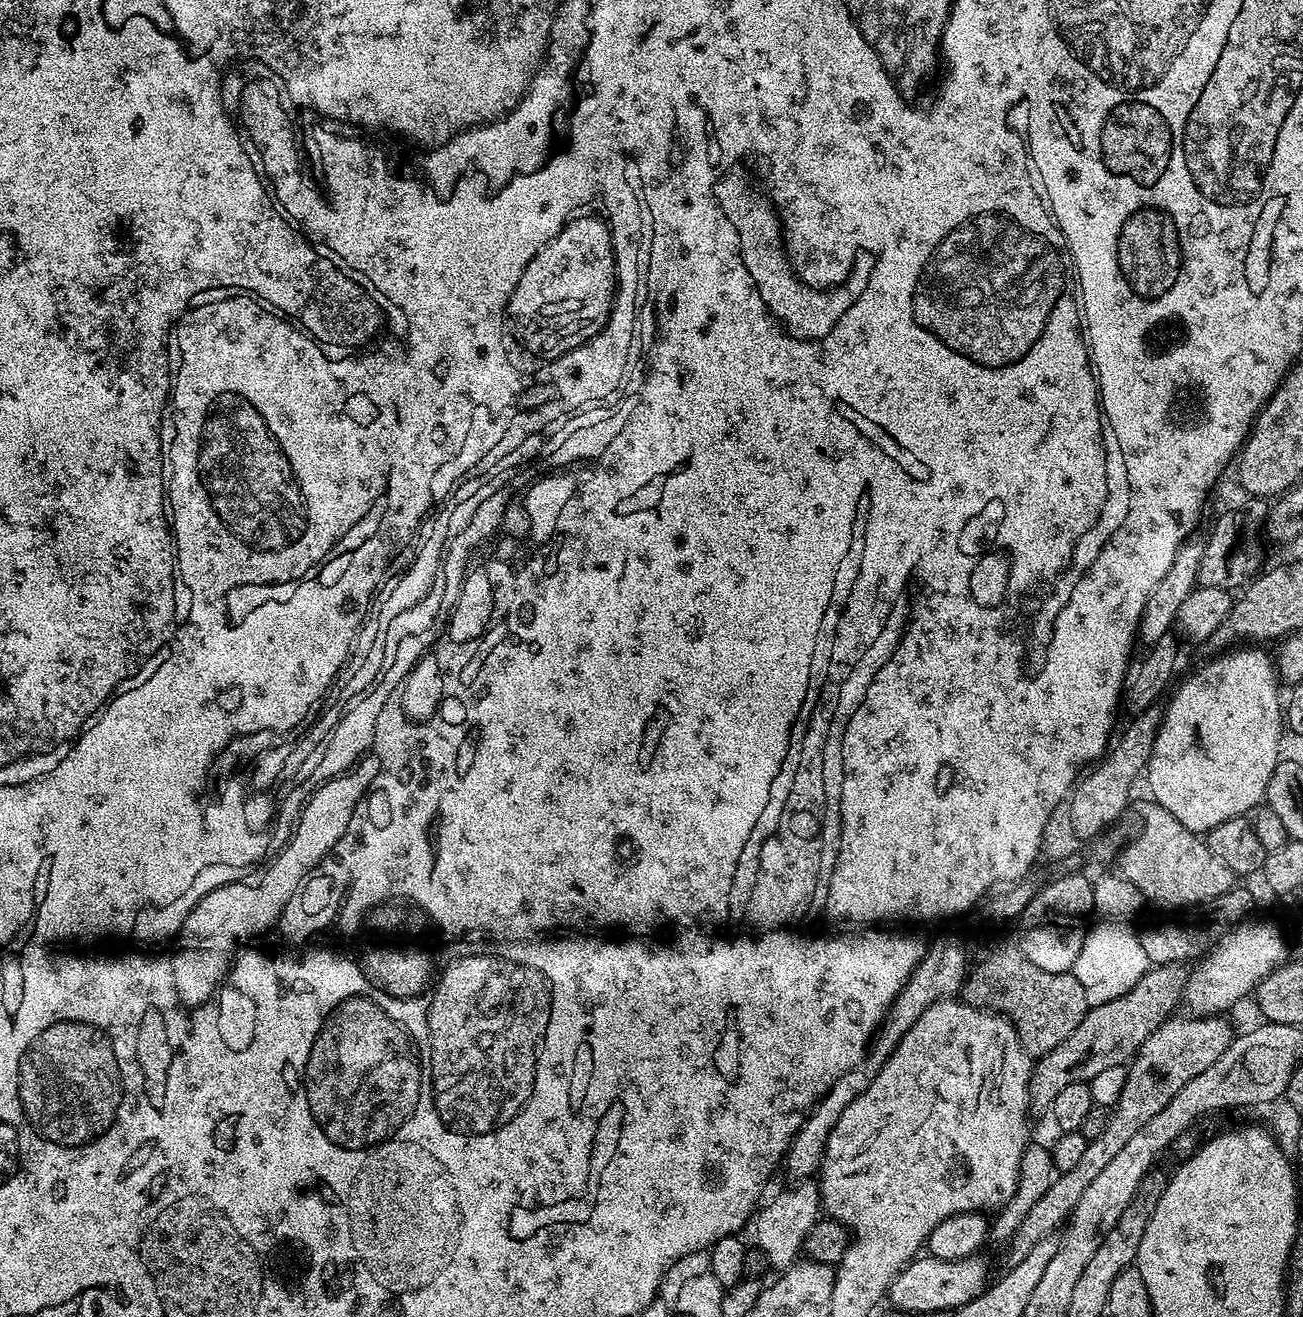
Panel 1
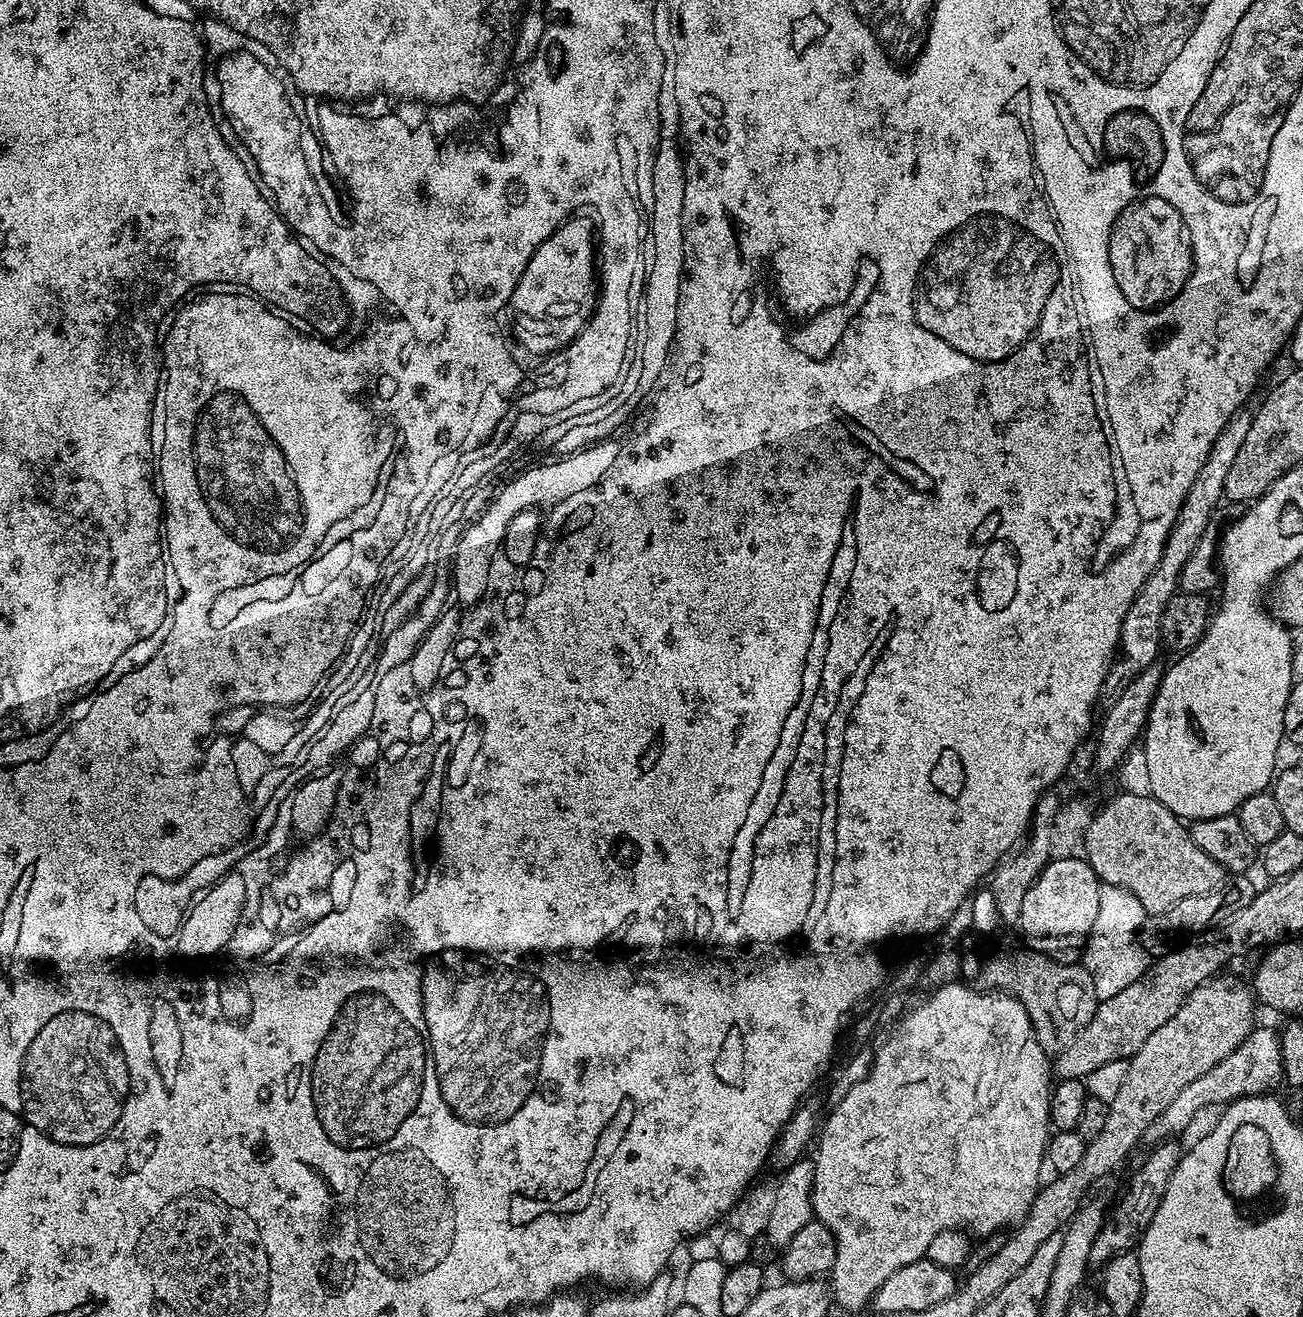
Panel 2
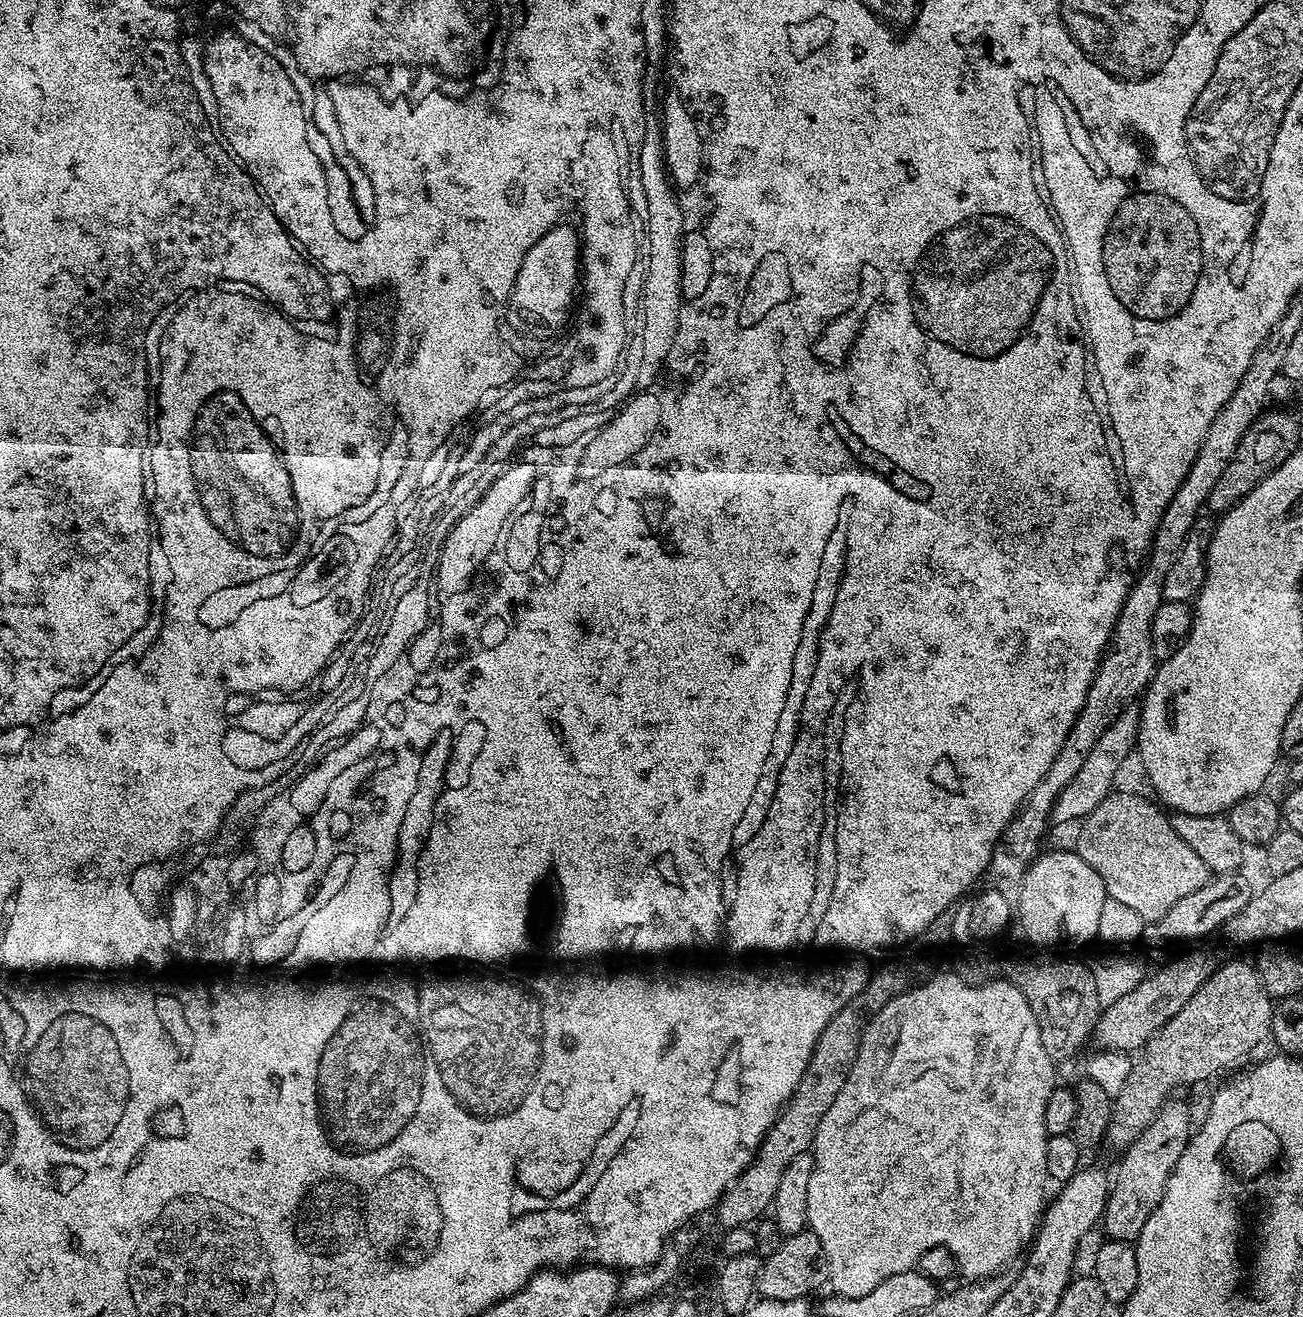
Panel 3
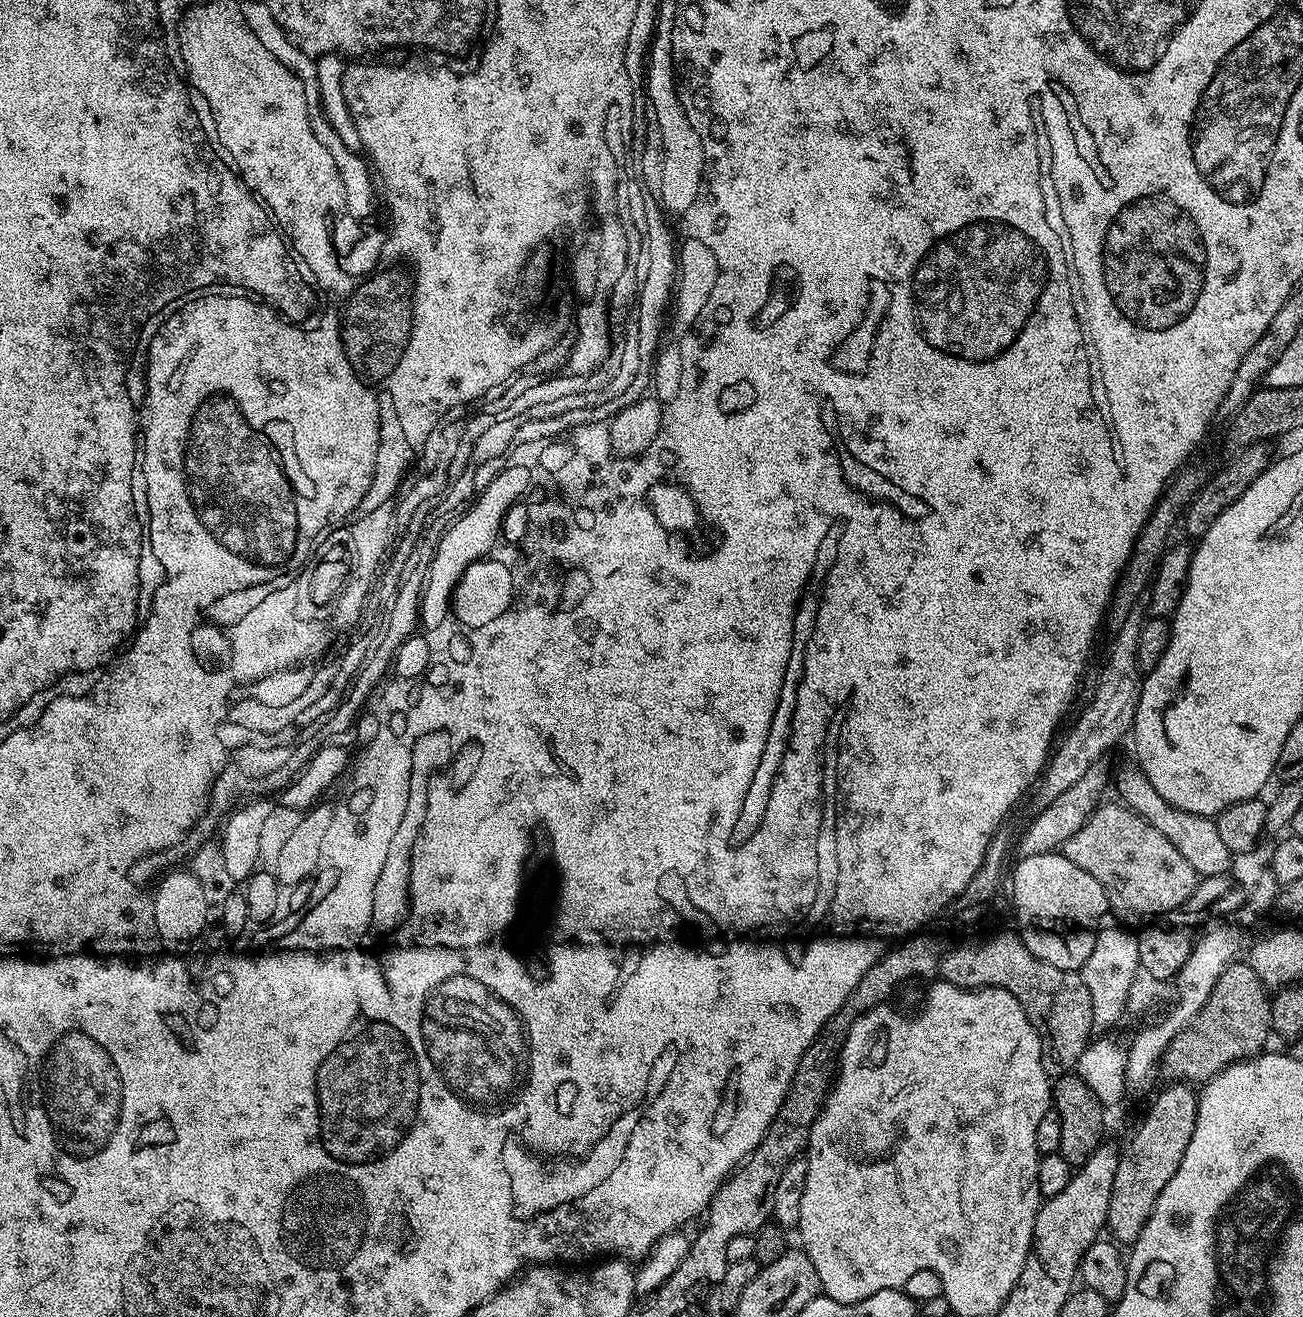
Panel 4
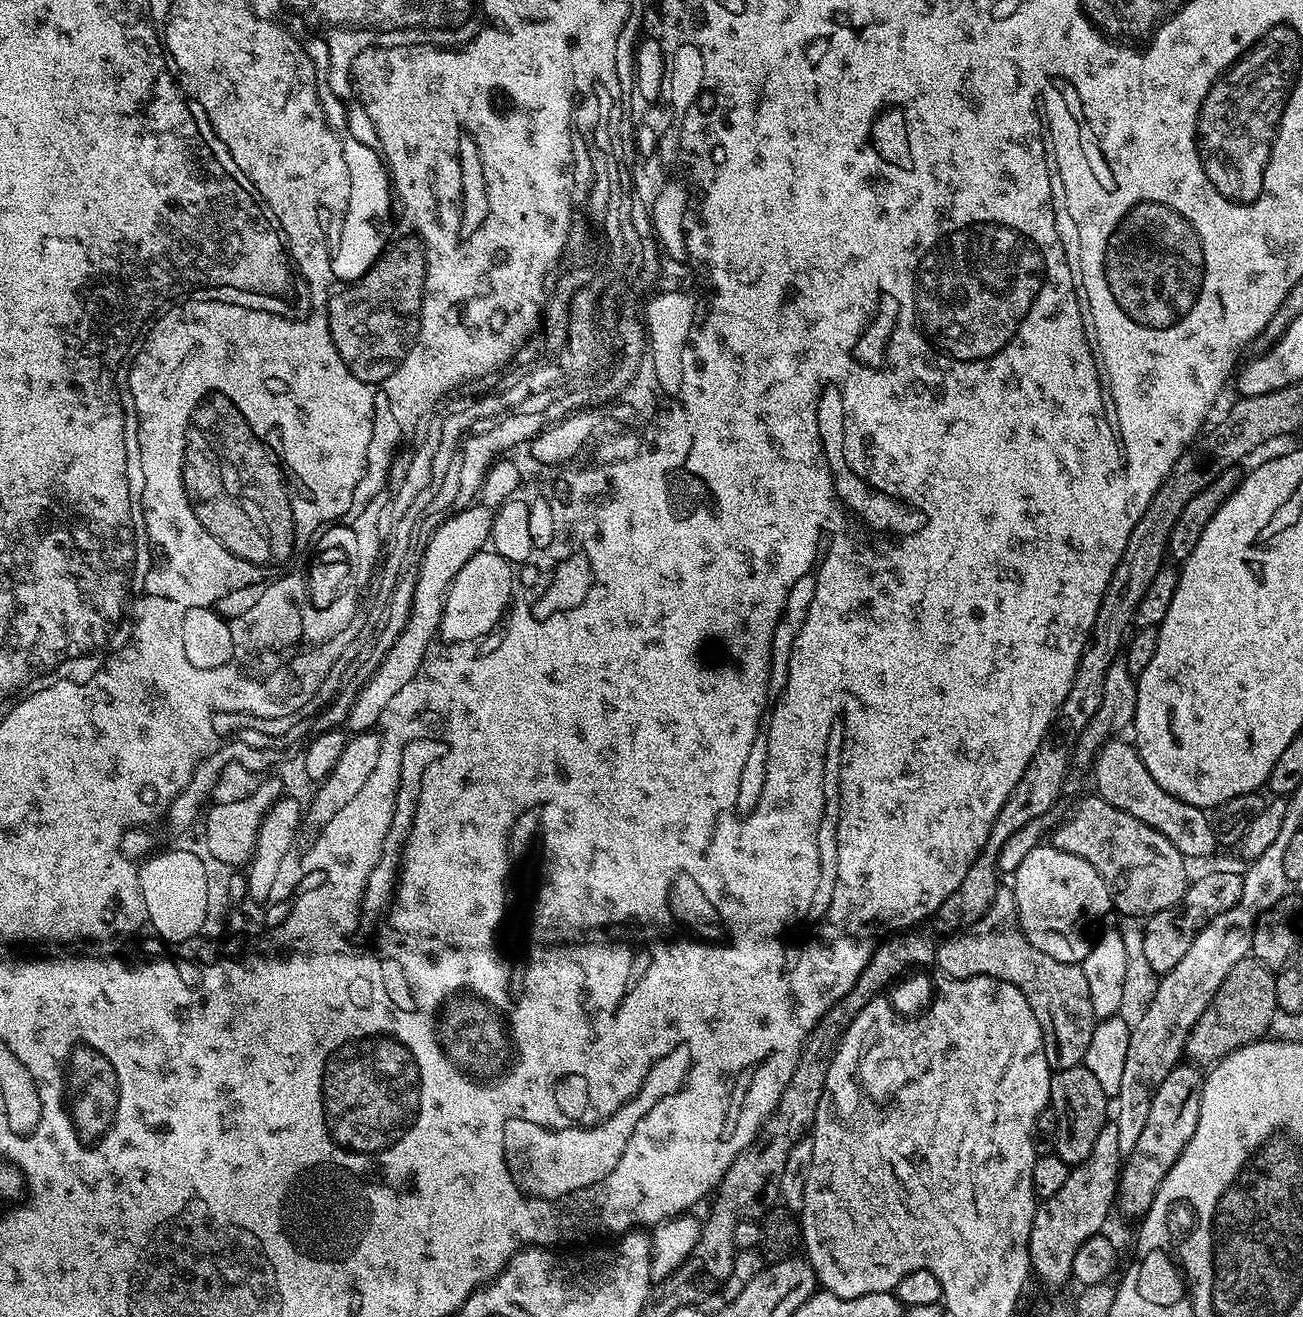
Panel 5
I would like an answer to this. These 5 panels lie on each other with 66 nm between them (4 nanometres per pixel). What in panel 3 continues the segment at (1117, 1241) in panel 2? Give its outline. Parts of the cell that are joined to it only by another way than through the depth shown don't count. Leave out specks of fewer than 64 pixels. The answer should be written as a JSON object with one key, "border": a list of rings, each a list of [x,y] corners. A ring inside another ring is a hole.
{"border":[[[1170,1098],[1166,1101],[1158,1110],[1154,1122],[1150,1122],[1150,1126],[1146,1126],[1146,1130],[1142,1130],[1140,1137],[1129,1148],[1123,1149],[1121,1156],[1124,1157],[1116,1164],[1116,1176],[1114,1172],[1111,1177],[1108,1201],[1104,1207],[1102,1217],[1102,1229],[1104,1228],[1105,1232],[1103,1235],[1109,1240],[1134,1242],[1140,1237],[1142,1226],[1146,1226],[1146,1222],[1150,1218],[1152,1211],[1158,1206],[1158,1202],[1162,1202],[1162,1194],[1170,1182],[1170,1174],[1174,1174],[1174,1166],[1178,1166],[1178,1158],[1182,1158],[1188,1141],[1194,1135],[1192,1112],[1182,1101],[1176,1099],[1180,1098]]]}

